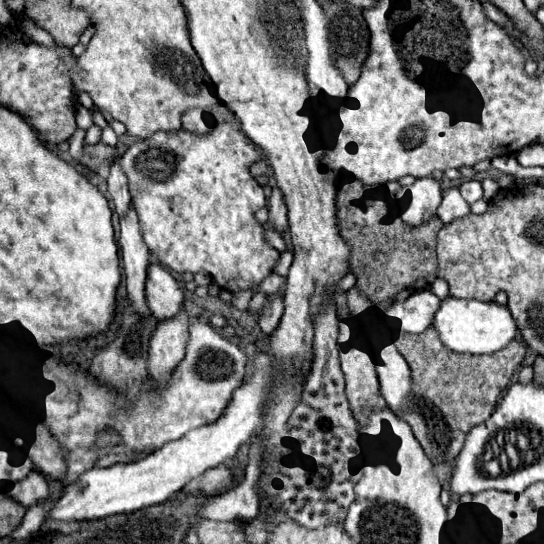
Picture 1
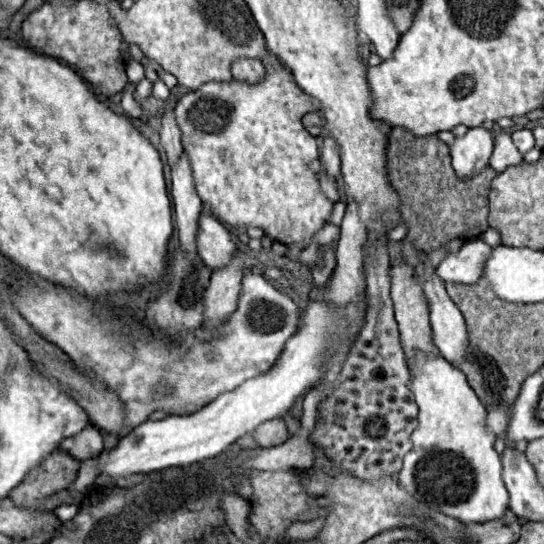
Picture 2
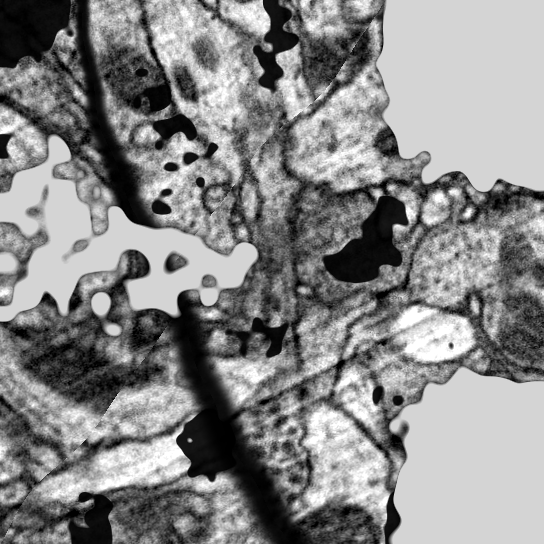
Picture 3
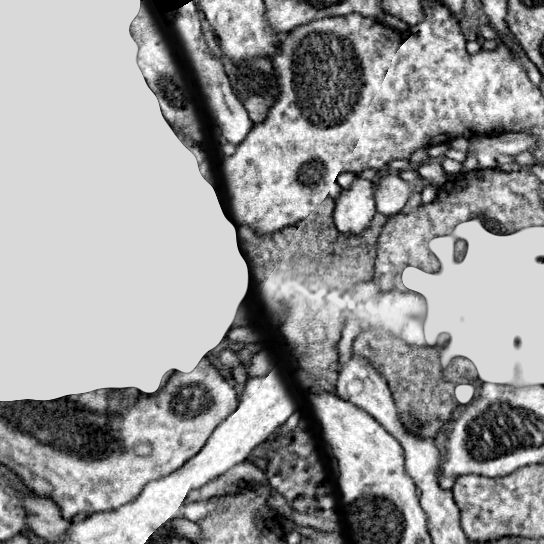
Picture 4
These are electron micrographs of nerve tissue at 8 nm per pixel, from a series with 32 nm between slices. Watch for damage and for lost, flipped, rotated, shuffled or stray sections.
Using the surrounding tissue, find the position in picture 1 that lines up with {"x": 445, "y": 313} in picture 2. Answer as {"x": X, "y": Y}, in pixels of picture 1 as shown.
{"x": 391, "y": 364}

